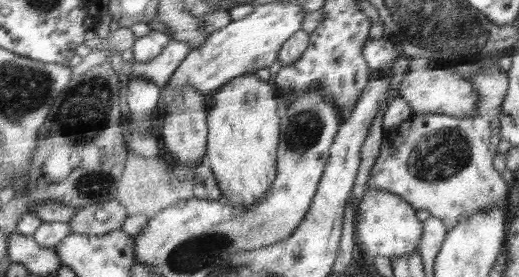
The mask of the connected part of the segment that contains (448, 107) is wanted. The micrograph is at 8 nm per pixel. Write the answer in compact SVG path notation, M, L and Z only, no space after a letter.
M453 67L445 70L423 70L407 72L399 87L399 94L412 106L413 113L439 113L467 118L476 114L479 95L474 86L465 80Z

